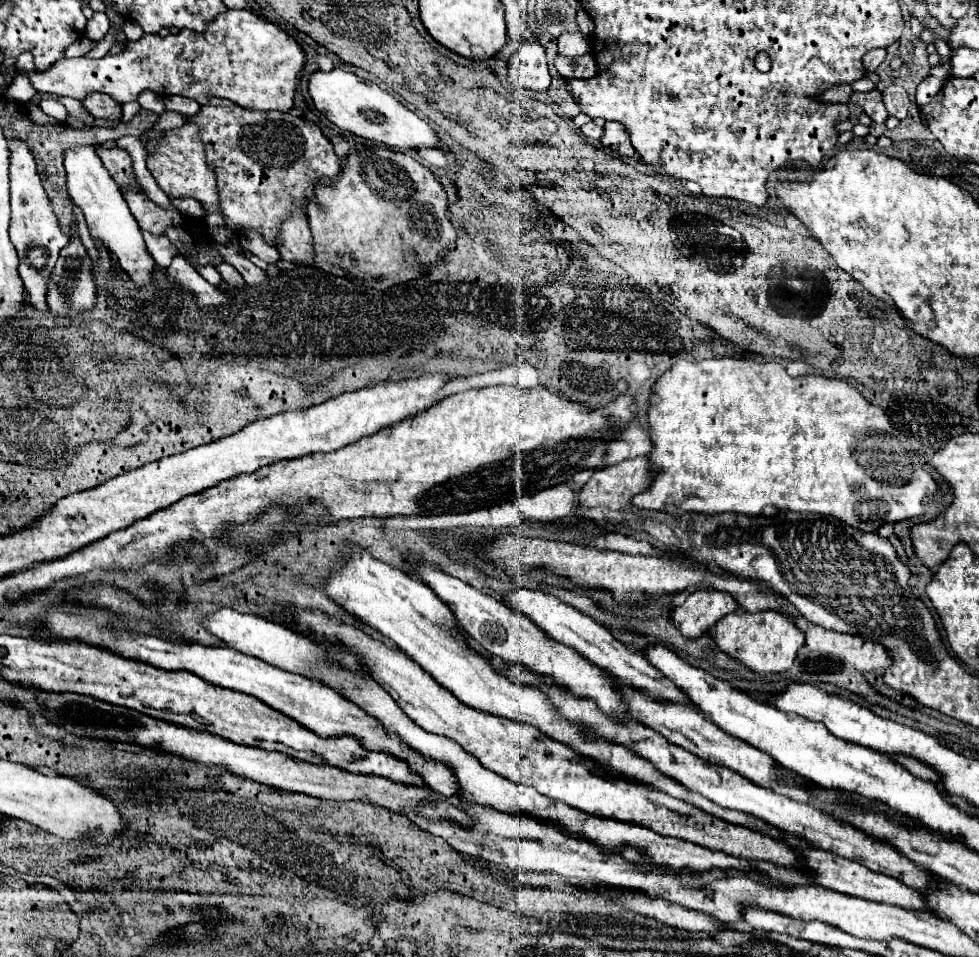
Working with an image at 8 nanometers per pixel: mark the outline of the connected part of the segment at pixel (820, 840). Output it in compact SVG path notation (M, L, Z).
M492 658L494 662L494 668L496 670L502 670L510 680L514 682L522 682L522 684L528 684L528 686L536 686L540 690L544 690L548 694L548 698L560 708L562 716L568 716L570 720L578 720L582 724L588 724L592 726L600 736L606 736L608 740L614 740L618 744L624 744L628 746L630 750L634 750L636 754L640 754L642 758L646 760L652 760L652 764L676 778L680 784L684 784L686 788L694 790L694 792L700 792L702 796L710 798L712 802L724 806L724 808L732 808L732 810L740 810L740 812L746 812L746 814L754 814L756 818L776 826L778 830L784 830L796 838L802 838L806 840L810 846L814 848L820 848L820 850L828 850L832 854L838 854L838 856L844 856L848 860L854 860L874 872L880 872L880 874L886 874L886 876L892 876L900 882L904 882L906 886L910 888L926 888L932 880L932 874L920 866L916 866L914 862L910 862L906 856L902 856L900 852L896 852L894 848L890 848L886 842L868 836L864 832L860 832L858 828L852 828L850 824L844 824L840 820L836 820L832 814L826 814L826 812L816 812L816 808L808 806L808 804L798 804L786 796L780 796L768 788L762 788L762 786L756 786L752 784L748 778L740 776L738 772L734 770L728 770L724 766L718 766L718 764L708 764L706 760L700 760L698 756L686 752L684 748L676 746L676 744L670 744L668 740L664 740L664 736L660 736L658 732L650 730L648 726L642 726L642 724L636 724L636 722L628 722L628 724L616 724L614 720L608 720L606 716L602 716L602 712L598 712L596 704L592 700L586 700L586 698L574 698L570 692L564 692L564 688L556 686L556 684L546 684L544 676L540 674L534 674L518 664L510 664L510 662L502 662L502 660L496 660Z

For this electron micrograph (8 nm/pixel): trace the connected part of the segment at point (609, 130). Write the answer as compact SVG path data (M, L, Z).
M606 122L600 142L604 148L620 152L620 156L634 156L634 148L628 140L628 134L624 132L624 126L620 126L618 122Z

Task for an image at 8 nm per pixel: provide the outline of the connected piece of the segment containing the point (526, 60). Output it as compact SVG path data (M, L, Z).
M524 40L520 42L518 50L508 62L510 66L510 84L516 90L532 90L532 92L546 92L552 76L546 64L546 52L538 40Z

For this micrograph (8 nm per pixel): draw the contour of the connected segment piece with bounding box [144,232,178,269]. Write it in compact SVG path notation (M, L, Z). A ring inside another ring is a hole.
M144 232L146 246L154 260L160 267L166 269L172 262L172 258L178 254L178 248L166 238L166 236L152 236L150 232Z

